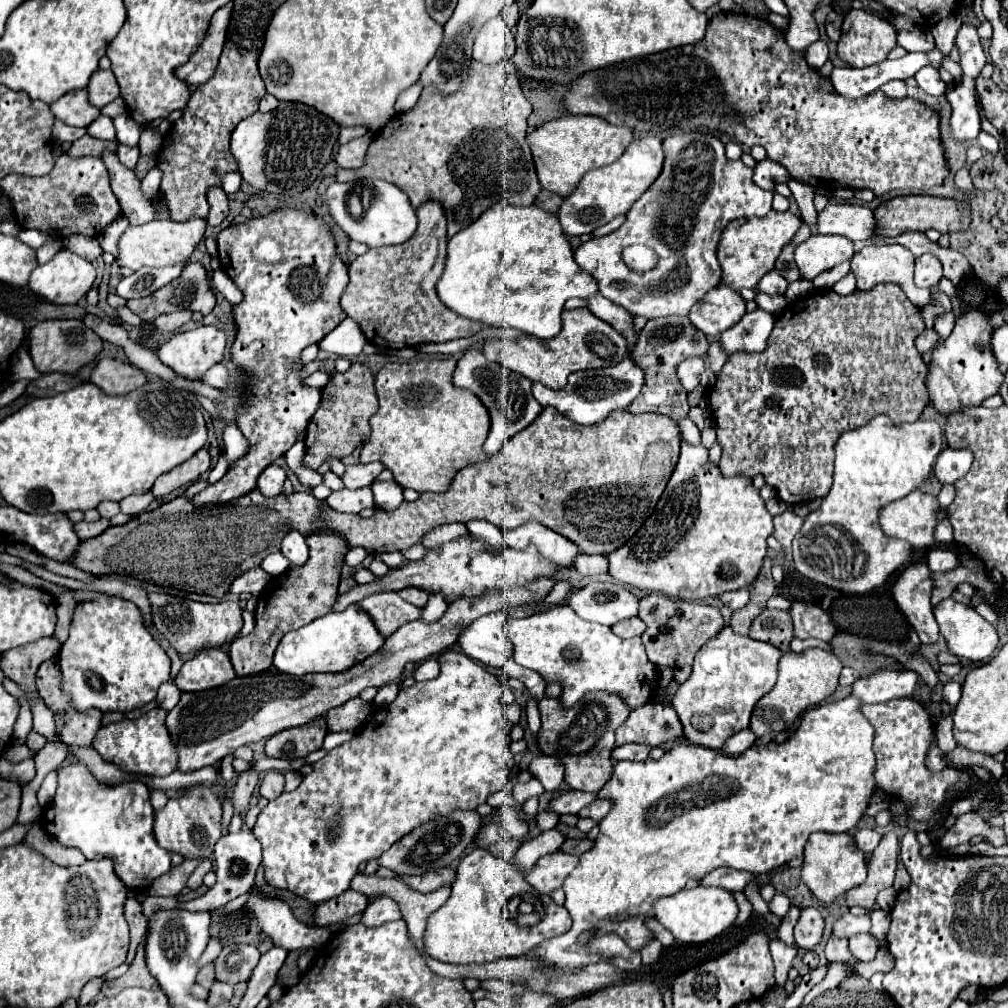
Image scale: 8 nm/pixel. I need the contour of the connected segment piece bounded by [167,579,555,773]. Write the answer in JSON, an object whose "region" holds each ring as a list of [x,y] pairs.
{"region":[[[541,579],[533,585],[525,585],[525,589],[509,589],[503,593],[491,593],[487,597],[453,601],[437,623],[427,625],[417,619],[403,625],[397,633],[385,639],[385,645],[375,655],[367,657],[363,663],[355,665],[345,673],[309,673],[303,677],[293,677],[271,667],[255,675],[235,677],[233,681],[217,689],[183,693],[181,701],[167,713],[167,729],[179,751],[179,771],[187,773],[205,765],[215,765],[241,745],[257,743],[289,727],[307,725],[309,721],[323,717],[329,709],[357,697],[363,689],[383,687],[385,683],[399,679],[405,663],[419,663],[431,655],[439,655],[441,651],[451,647],[461,635],[461,629],[465,629],[477,617],[513,607],[525,607],[533,601],[543,601],[553,585],[553,579]]]}

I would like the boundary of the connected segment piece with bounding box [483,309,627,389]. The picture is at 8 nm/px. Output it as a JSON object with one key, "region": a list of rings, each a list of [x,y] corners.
{"region":[[[573,309],[573,311],[563,311],[563,331],[557,337],[549,341],[531,335],[523,337],[521,341],[495,339],[483,345],[483,355],[489,361],[503,363],[507,369],[517,371],[531,381],[543,383],[549,389],[563,389],[569,373],[615,365],[627,353],[625,353],[625,339],[609,323],[597,319],[589,309]]]}

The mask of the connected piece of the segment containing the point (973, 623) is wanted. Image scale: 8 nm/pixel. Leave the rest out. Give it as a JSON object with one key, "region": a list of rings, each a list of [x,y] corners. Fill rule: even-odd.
{"region":[[[947,597],[937,607],[933,607],[933,615],[935,615],[935,619],[939,623],[939,631],[947,639],[949,651],[953,655],[969,659],[969,661],[981,661],[981,659],[991,657],[993,651],[997,649],[999,639],[997,639],[995,627],[991,623],[987,623],[973,607],[957,603],[951,597]]]}

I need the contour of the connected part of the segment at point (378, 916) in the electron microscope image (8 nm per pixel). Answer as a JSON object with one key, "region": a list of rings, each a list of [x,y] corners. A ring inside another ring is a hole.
{"region":[[[379,897],[379,899],[371,899],[367,909],[363,911],[361,923],[365,927],[377,927],[377,925],[397,921],[397,919],[401,919],[399,905],[395,901],[389,901],[387,897]]]}

